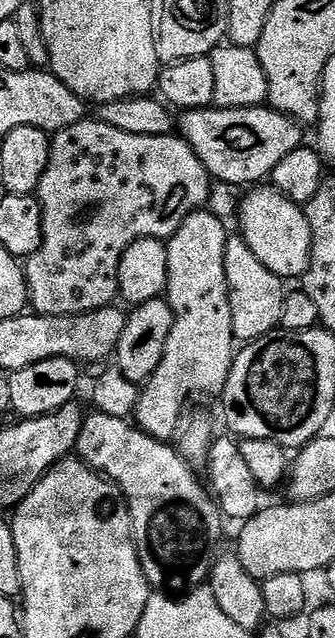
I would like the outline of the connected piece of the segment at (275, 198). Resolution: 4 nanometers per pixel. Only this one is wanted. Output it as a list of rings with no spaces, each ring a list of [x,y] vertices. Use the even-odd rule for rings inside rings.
[[[274,187],[252,188],[239,204],[237,229],[249,251],[253,251],[273,275],[284,279],[302,278],[311,262],[311,228],[304,206],[295,205]]]

